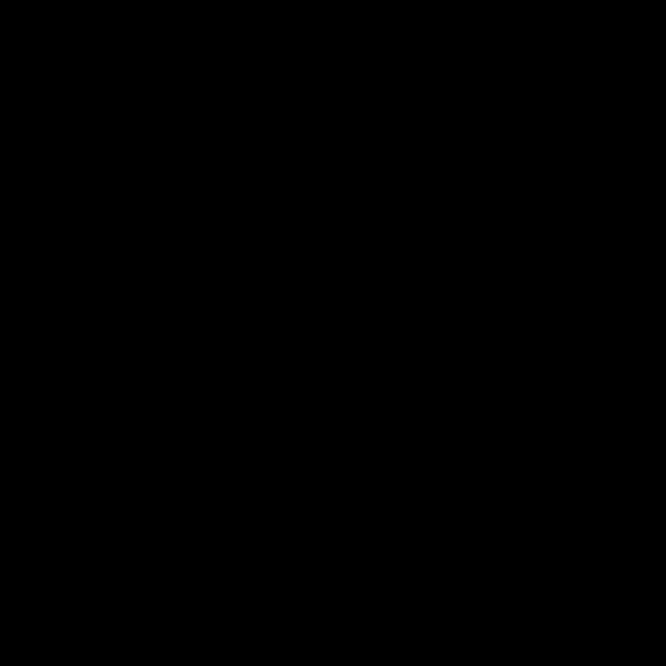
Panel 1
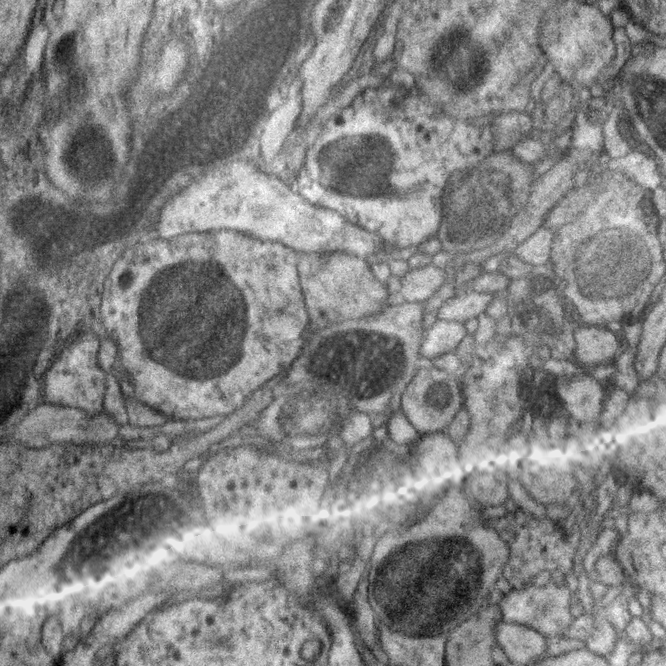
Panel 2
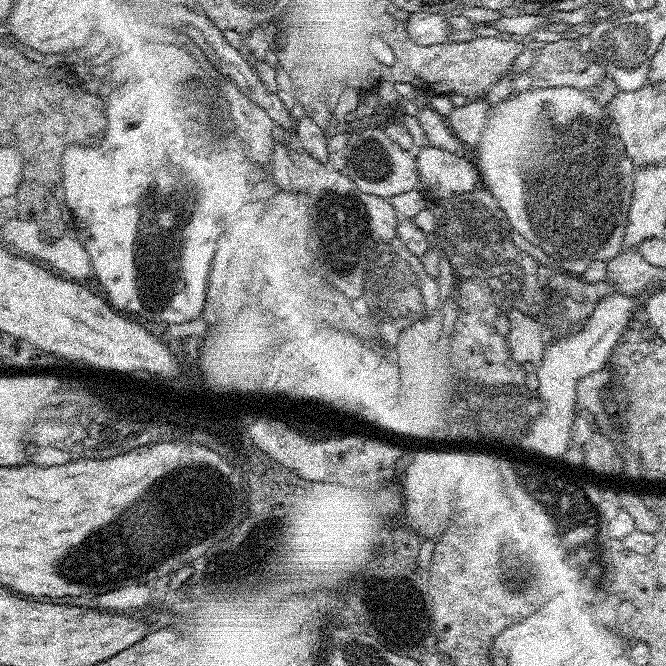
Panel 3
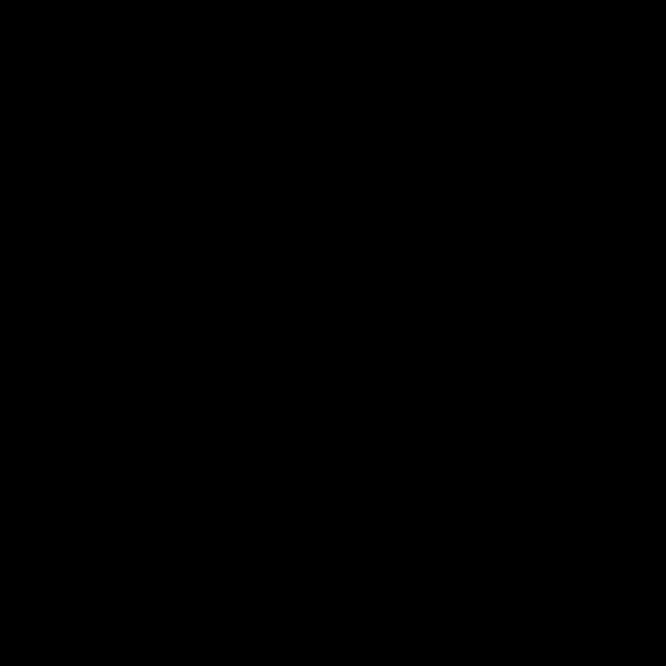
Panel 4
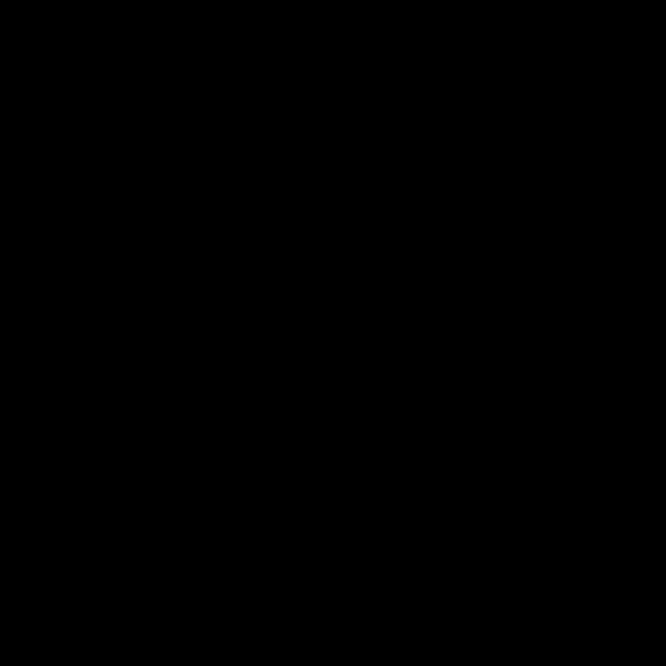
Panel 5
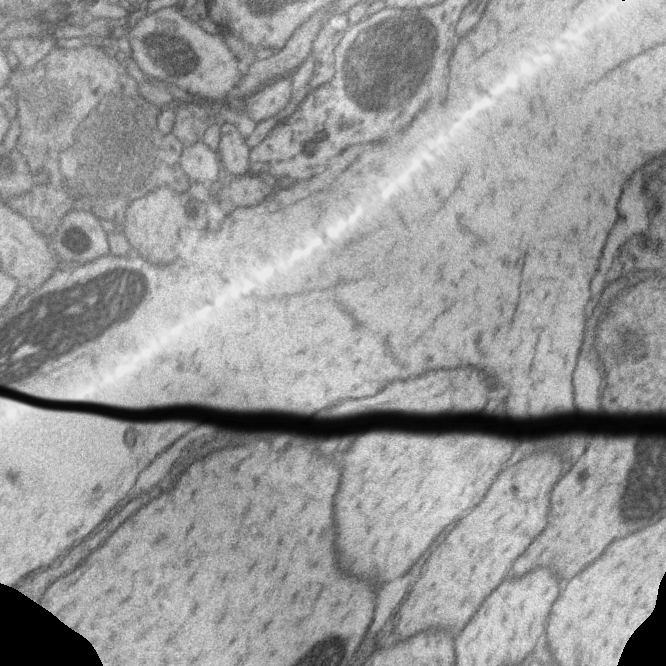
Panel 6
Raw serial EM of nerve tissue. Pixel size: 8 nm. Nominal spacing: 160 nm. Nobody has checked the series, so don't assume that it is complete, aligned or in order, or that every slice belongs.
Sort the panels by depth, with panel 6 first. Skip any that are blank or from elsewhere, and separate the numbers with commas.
6, 3, 2

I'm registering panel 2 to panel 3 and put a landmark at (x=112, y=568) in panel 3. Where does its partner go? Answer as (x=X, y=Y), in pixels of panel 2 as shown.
(x=58, y=100)

